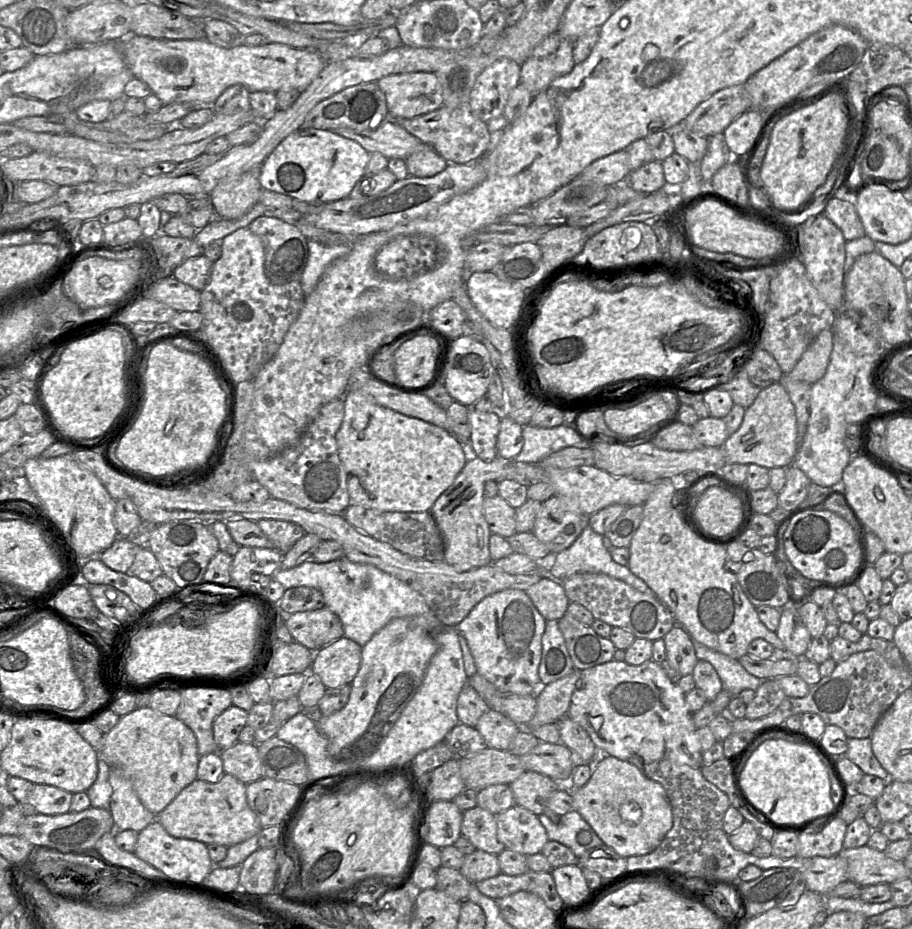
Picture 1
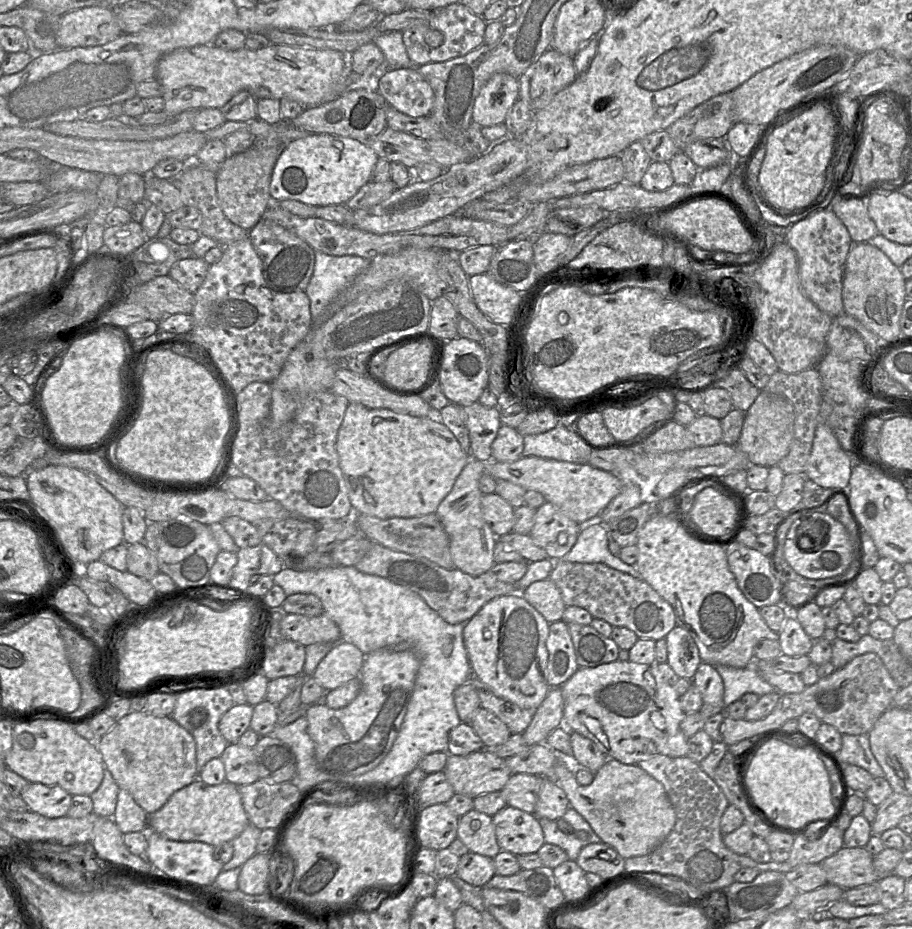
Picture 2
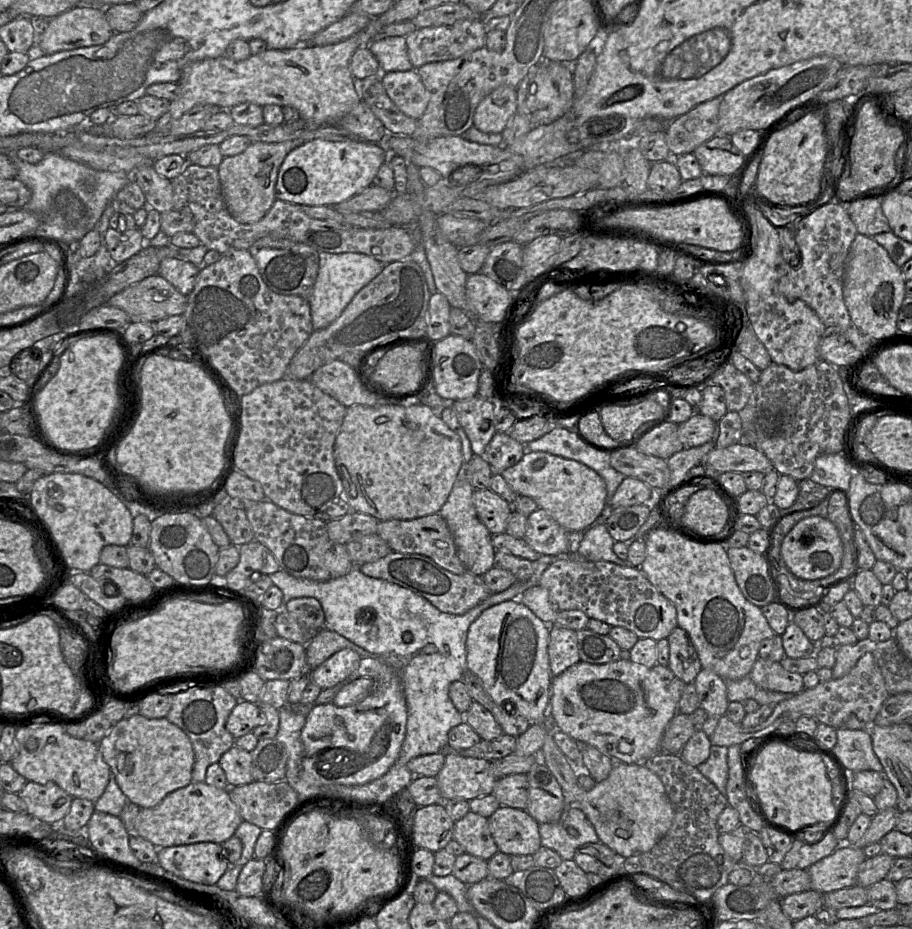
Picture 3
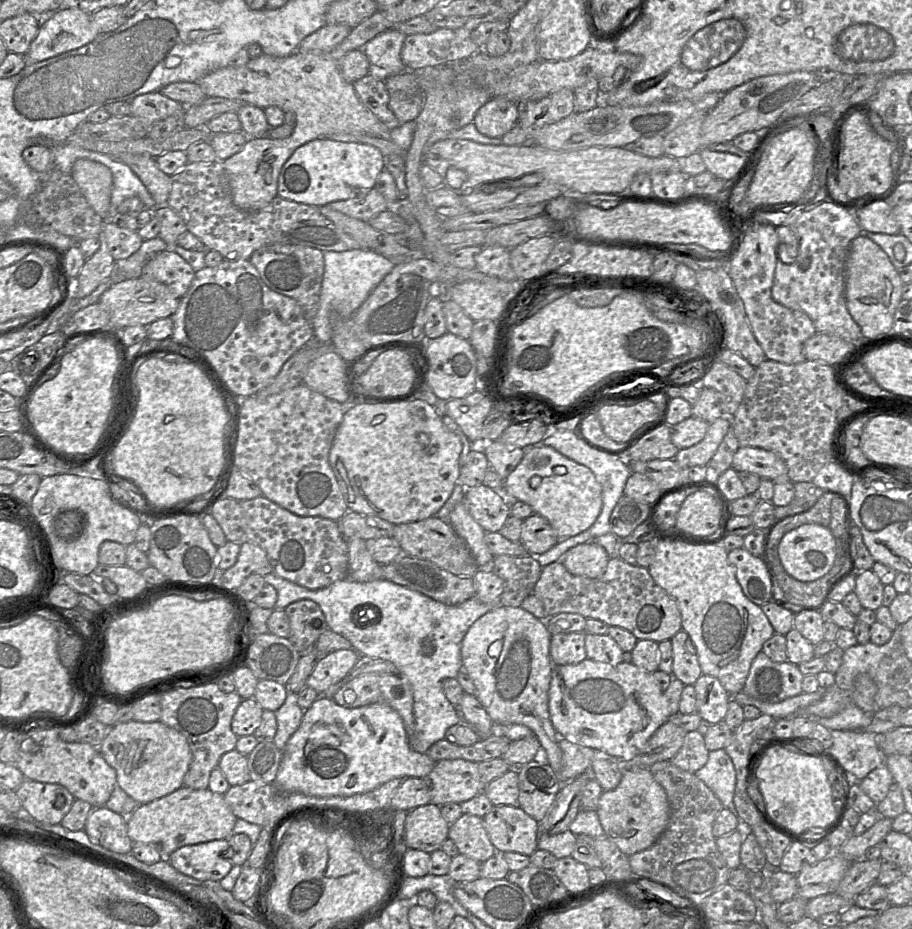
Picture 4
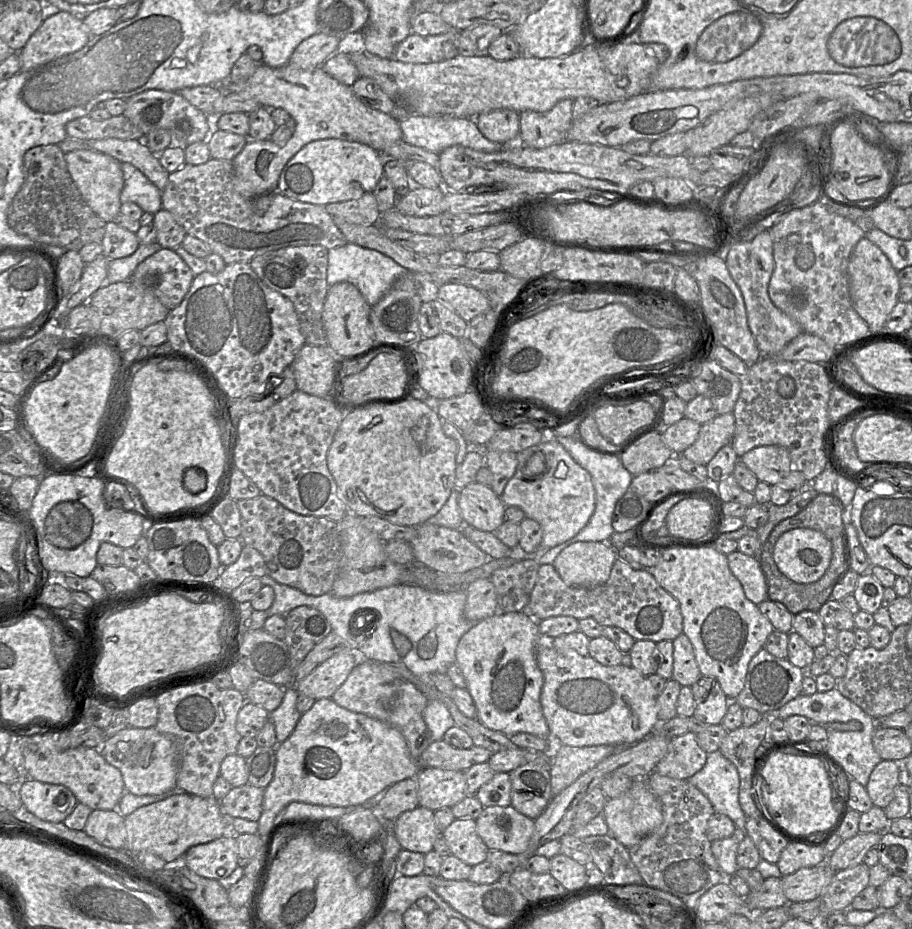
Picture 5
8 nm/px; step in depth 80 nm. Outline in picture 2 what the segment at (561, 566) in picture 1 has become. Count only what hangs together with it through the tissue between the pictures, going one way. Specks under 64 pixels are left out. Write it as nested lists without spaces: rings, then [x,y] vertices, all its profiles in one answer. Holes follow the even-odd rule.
[[[600,521],[583,525],[572,549],[560,560],[581,563],[603,563],[607,566],[642,579],[641,573],[633,566],[613,555],[608,548],[609,533]]]

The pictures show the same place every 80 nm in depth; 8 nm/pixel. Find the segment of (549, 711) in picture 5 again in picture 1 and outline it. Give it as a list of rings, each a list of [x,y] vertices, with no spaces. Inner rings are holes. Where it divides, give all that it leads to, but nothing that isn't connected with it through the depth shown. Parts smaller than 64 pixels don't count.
[[[613,659],[581,671],[567,716],[585,729],[600,755],[610,755],[624,761],[638,757],[644,764],[666,759],[676,765],[701,769],[703,751],[692,714],[687,706],[685,693],[677,684],[671,682],[659,663],[651,659],[633,666]]]

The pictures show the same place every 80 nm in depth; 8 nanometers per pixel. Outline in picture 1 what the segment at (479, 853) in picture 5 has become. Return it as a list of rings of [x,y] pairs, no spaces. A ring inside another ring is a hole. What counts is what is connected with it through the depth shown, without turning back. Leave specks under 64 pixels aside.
[[[479,806],[463,812],[461,834],[478,850],[498,855],[505,849],[497,837],[496,816]]]

